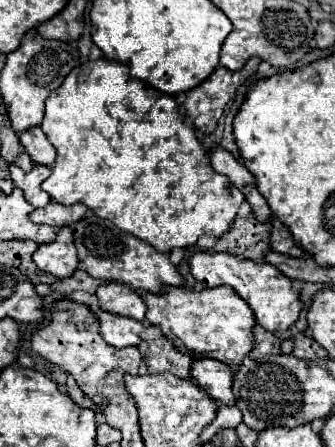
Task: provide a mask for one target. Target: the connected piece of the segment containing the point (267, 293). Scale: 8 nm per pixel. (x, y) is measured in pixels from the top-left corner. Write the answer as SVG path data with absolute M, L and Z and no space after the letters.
M197 252L191 258L191 274L197 282L205 284L207 288L213 286L231 286L255 312L257 324L271 332L283 332L293 326L299 318L303 302L299 292L293 292L291 280L283 276L275 266L267 262L253 262L245 258L237 258L231 254L217 254L217 252Z

